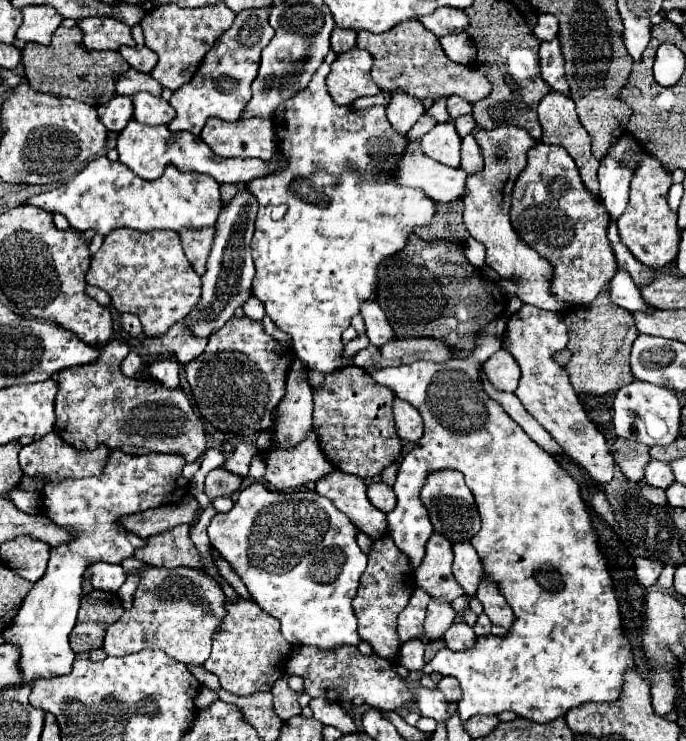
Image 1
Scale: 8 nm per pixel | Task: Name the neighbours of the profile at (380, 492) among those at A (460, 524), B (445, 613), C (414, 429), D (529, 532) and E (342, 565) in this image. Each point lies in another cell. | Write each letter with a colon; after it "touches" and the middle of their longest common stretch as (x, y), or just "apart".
A: apart
B: apart
C: apart
D: touches (396, 499)
E: apart

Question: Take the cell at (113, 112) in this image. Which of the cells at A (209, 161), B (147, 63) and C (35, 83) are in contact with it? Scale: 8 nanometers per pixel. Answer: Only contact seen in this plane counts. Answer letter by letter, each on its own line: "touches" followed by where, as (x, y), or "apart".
A: touches (126, 125)
B: apart
C: touches (106, 101)

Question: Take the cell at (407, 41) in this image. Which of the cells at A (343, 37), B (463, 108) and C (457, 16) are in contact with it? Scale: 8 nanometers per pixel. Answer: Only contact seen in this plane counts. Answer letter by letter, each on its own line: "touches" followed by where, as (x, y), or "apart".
A: touches (355, 38)
B: touches (460, 97)
C: touches (427, 29)

